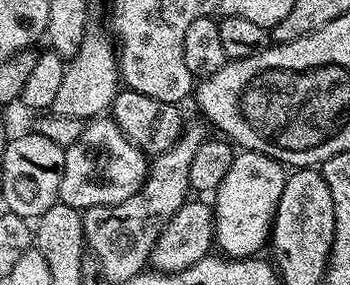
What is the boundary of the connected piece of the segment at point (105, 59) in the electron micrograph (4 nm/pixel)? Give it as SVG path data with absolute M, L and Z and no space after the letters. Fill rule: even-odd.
M89 32L82 40L82 48L78 48L73 58L67 59L62 84L54 99L51 113L91 120L111 111L112 101L121 85L120 68L113 39L107 33L104 34Z

